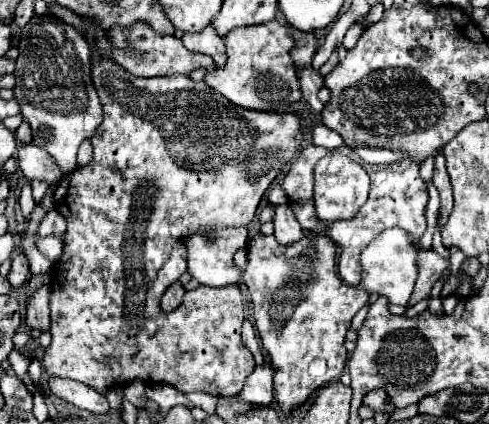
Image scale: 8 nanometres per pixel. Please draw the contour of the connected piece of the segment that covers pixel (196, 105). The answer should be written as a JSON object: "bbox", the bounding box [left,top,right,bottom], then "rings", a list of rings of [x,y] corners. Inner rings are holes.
{"bbox":[43,27,303,397],"rings":[[[97,27],[95,41],[91,47],[97,49],[99,59],[93,63],[93,83],[97,89],[97,95],[103,103],[103,123],[97,127],[95,135],[91,137],[95,155],[89,165],[75,169],[73,173],[65,175],[61,183],[55,189],[55,209],[67,217],[67,229],[63,233],[63,255],[59,261],[53,263],[51,273],[51,345],[47,347],[43,355],[43,367],[49,377],[65,377],[73,381],[81,381],[99,393],[107,395],[117,385],[133,383],[135,379],[143,383],[159,383],[159,385],[171,385],[177,391],[189,393],[189,391],[203,391],[215,397],[229,397],[237,395],[243,389],[245,377],[253,371],[255,361],[251,351],[241,341],[241,323],[245,319],[245,305],[243,305],[243,293],[239,285],[223,287],[223,289],[211,289],[201,285],[195,291],[187,291],[187,297],[183,303],[171,311],[165,313],[159,307],[161,295],[169,285],[181,279],[181,273],[187,271],[187,251],[183,239],[191,233],[209,233],[223,227],[245,227],[253,221],[257,205],[271,185],[271,181],[283,171],[283,167],[293,159],[297,153],[301,141],[303,141],[303,127],[301,119],[293,113],[267,113],[267,111],[251,111],[237,105],[231,105],[223,95],[211,91],[205,81],[195,83],[187,75],[175,75],[175,77],[155,77],[155,79],[143,79],[127,73],[123,67],[115,65],[111,61],[111,41],[107,37],[107,31]]]}

